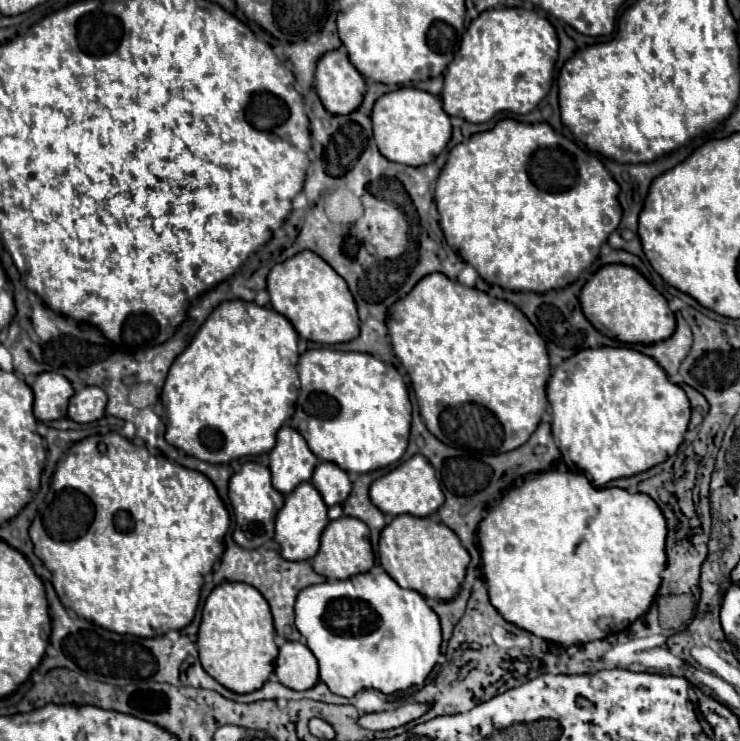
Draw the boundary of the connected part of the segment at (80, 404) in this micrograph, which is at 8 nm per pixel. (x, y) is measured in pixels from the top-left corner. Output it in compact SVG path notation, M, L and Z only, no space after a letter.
M83 387L71 397L69 417L77 423L91 423L105 415L107 395L99 387Z

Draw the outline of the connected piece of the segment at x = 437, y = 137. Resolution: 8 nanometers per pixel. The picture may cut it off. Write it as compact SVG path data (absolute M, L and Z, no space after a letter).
M401 87L379 97L373 105L371 121L373 137L381 155L389 161L411 167L431 163L451 139L451 121L449 115L443 111L439 97L415 87Z

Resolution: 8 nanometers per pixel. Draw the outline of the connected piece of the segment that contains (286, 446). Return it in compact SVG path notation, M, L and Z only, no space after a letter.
M293 427L279 429L277 445L269 453L271 479L279 493L291 493L299 483L309 481L317 463L319 459Z

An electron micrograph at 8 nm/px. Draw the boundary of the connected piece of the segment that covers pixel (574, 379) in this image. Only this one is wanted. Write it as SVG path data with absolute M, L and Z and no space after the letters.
M597 347L577 351L571 359L565 359L553 369L546 392L553 437L559 441L563 459L573 461L597 487L619 477L647 471L669 455L675 455L683 443L691 417L691 405L685 391L669 381L667 373L659 363L655 363L655 359L631 347Z

